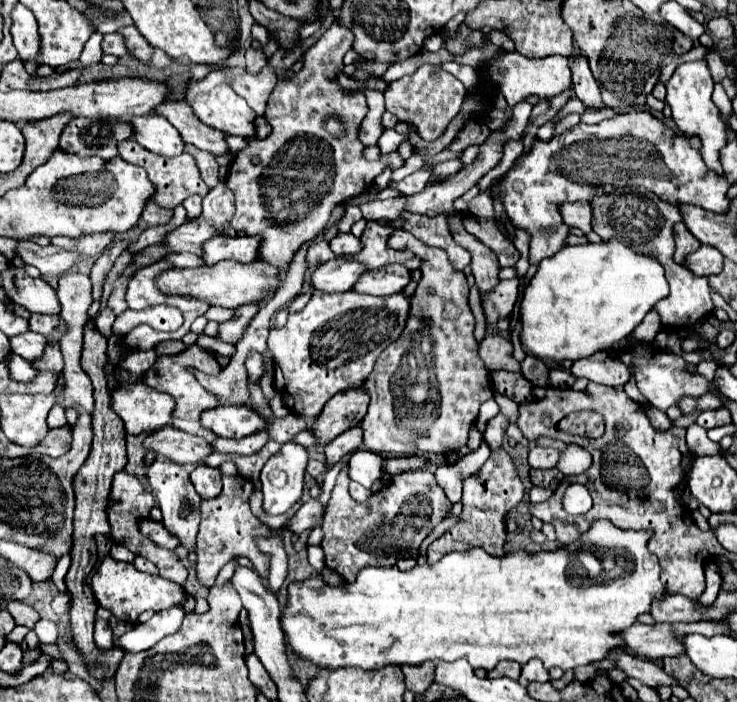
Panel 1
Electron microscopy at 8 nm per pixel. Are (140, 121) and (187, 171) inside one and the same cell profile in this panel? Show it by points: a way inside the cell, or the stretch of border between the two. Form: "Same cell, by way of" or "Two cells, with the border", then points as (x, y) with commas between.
Two cells, with the border (134, 139), (141, 146), (143, 146), (145, 150), (148, 150), (149, 152), (154, 152), (156, 155), (159, 156), (179, 157), (184, 152)

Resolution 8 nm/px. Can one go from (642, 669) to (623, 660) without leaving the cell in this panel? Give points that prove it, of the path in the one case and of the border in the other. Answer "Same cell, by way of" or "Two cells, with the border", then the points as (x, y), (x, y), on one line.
Same cell, by way of (633, 664)

